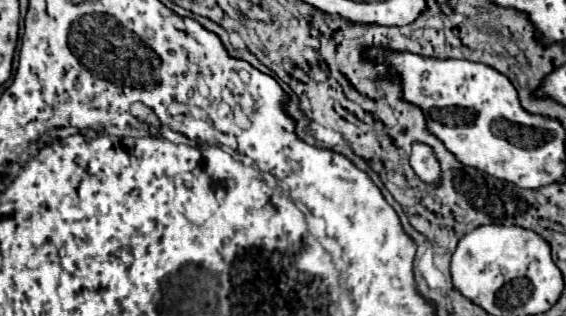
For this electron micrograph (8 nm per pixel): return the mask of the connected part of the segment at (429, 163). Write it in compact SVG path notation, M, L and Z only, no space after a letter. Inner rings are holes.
M414 144L412 146L412 156L410 156L410 166L416 172L416 176L430 186L440 186L440 166L438 160L434 158L432 150L426 144Z

